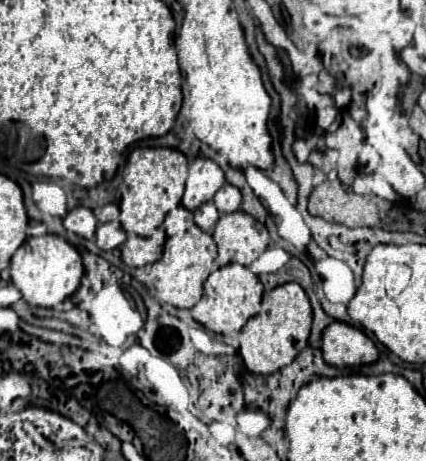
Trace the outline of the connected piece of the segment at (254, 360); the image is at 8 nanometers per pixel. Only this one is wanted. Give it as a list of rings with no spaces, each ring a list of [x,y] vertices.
[[[281,284],[263,294],[261,312],[249,318],[241,332],[239,356],[247,370],[255,374],[273,374],[285,366],[289,366],[297,352],[307,346],[311,332],[311,304],[305,290],[299,284]]]

